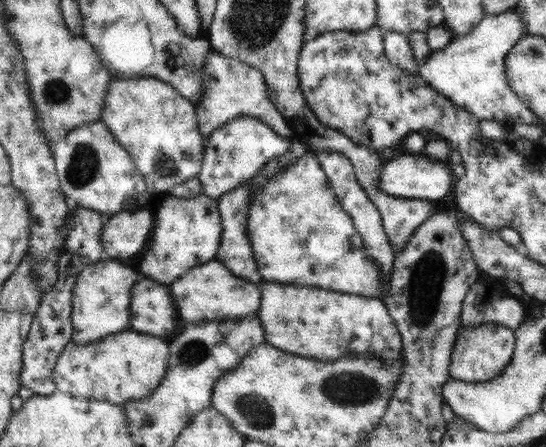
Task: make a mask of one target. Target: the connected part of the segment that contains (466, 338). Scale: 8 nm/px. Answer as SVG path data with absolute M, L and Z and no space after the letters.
M493 322L461 328L450 357L450 377L468 383L493 380L511 361L516 342L514 334L511 329Z

